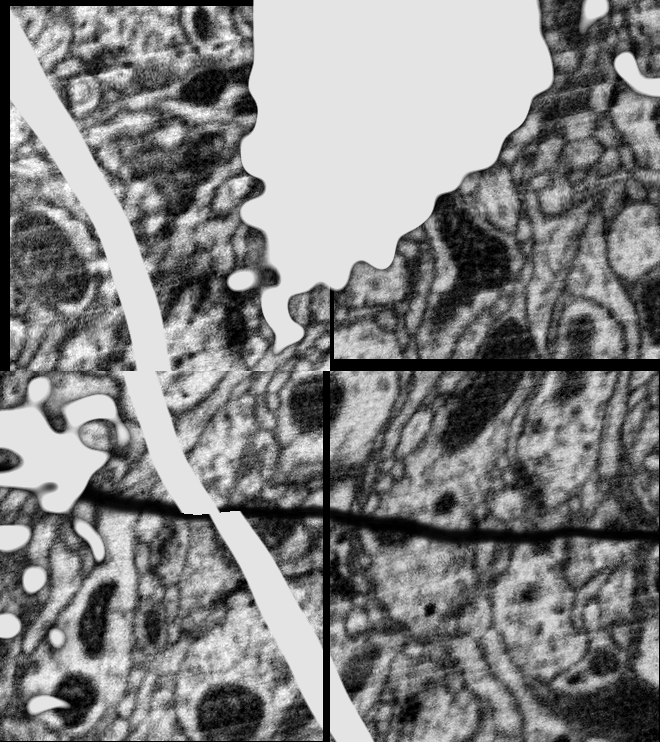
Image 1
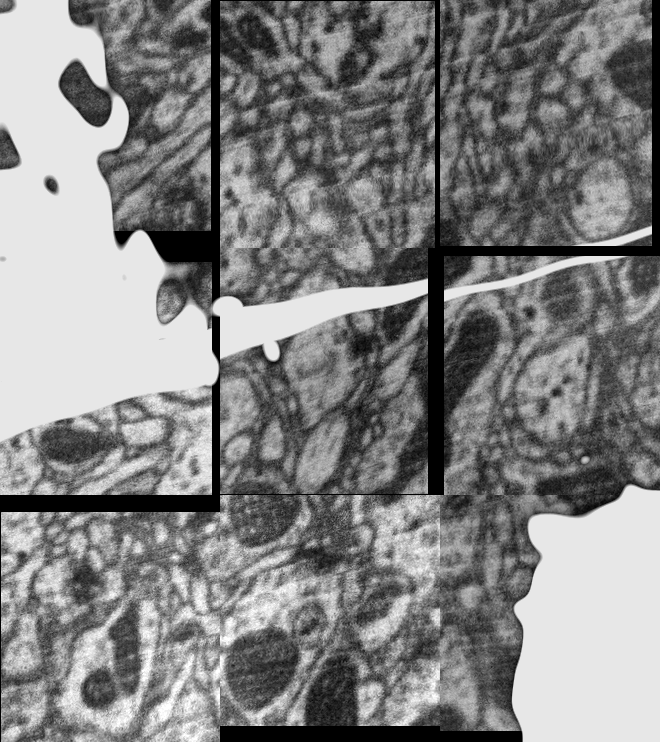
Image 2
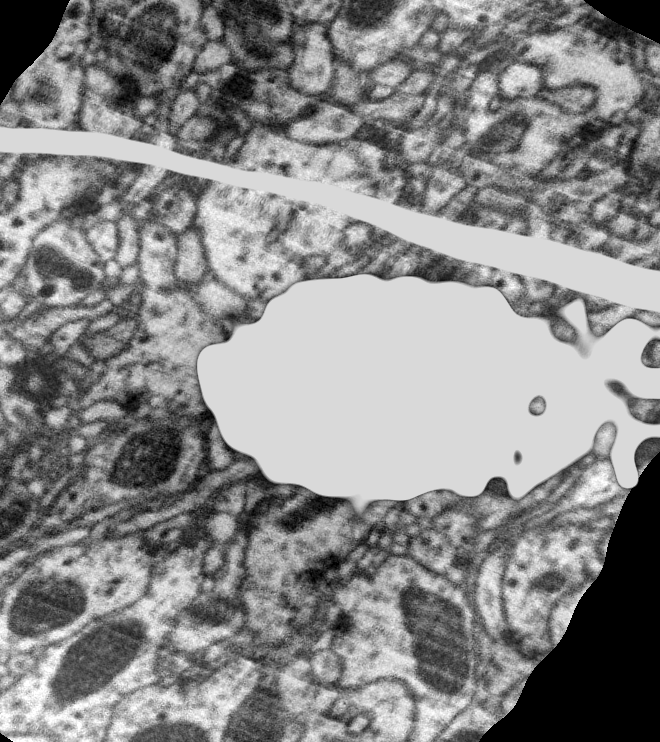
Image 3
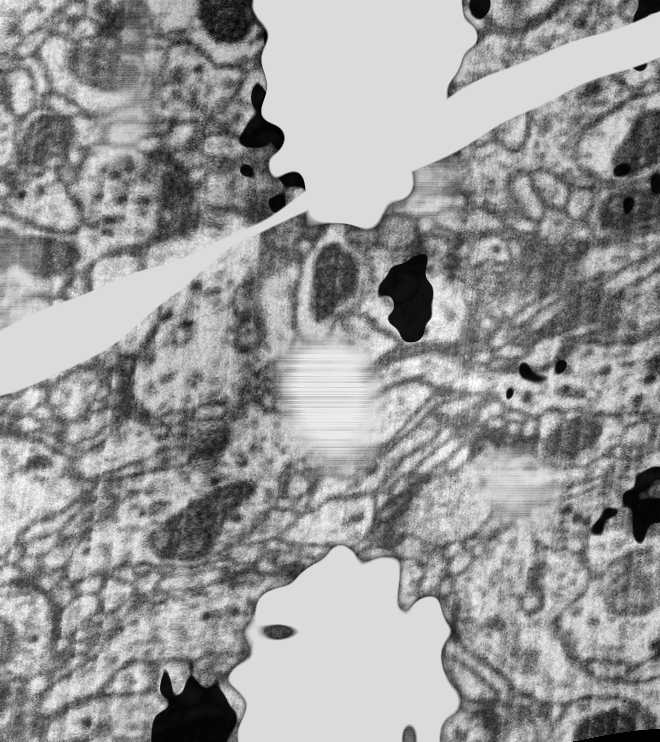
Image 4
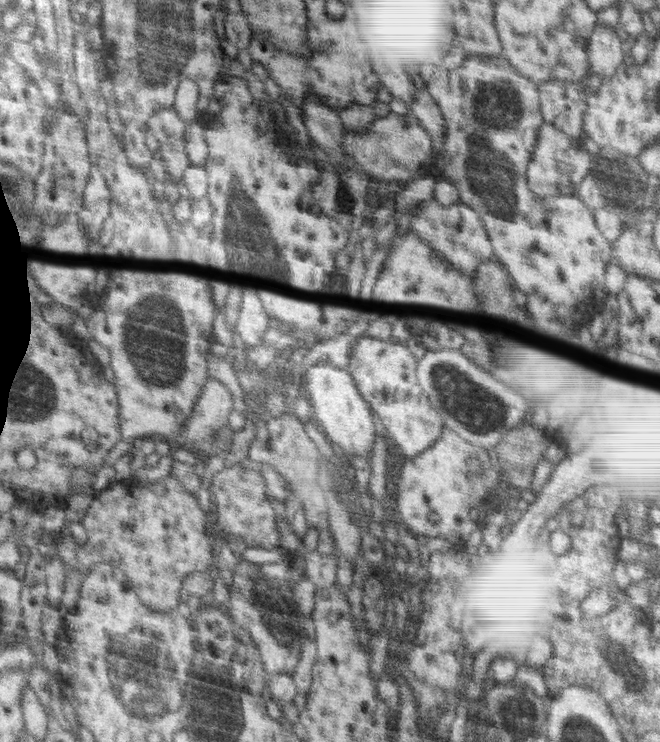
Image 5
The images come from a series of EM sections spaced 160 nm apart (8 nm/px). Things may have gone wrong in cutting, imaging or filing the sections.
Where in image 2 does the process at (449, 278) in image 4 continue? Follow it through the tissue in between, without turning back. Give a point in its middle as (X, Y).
(202, 438)

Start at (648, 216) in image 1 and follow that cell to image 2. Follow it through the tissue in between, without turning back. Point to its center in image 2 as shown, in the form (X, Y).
(599, 206)

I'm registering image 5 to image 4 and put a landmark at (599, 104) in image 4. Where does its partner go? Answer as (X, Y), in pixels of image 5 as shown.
(629, 696)

